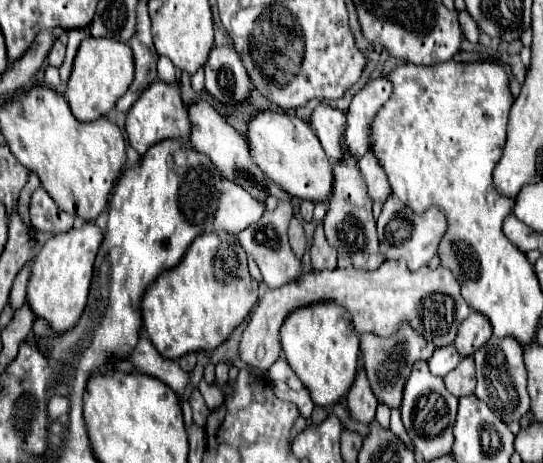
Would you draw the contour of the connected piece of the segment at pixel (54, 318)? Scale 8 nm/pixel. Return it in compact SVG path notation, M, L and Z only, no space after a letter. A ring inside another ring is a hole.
M82 223L66 233L50 237L32 259L32 273L26 289L26 303L36 319L44 319L54 333L66 333L82 315L88 299L94 259L104 233L94 223Z

